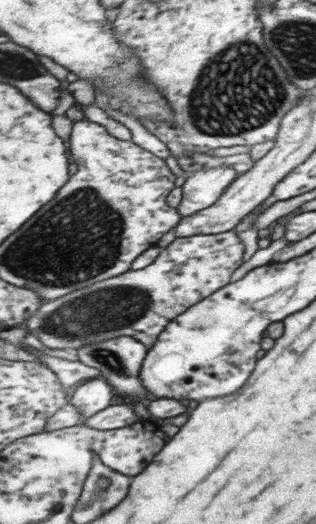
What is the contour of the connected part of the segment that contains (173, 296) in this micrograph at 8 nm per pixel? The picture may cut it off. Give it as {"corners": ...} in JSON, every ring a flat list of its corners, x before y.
{"corners":[[227,231,218,235,191,235,190,237,174,238,166,247,161,248,156,259,142,269,130,269,116,278,104,279,82,289,71,292,64,297,46,300,45,304,24,327,31,335,48,349,60,349,74,352,88,343,100,343,106,339,132,337,147,349,157,342,161,332,178,315,189,310,191,306,208,298,216,290,226,286,228,277,234,269,242,265,244,245,236,236,236,231]]}

